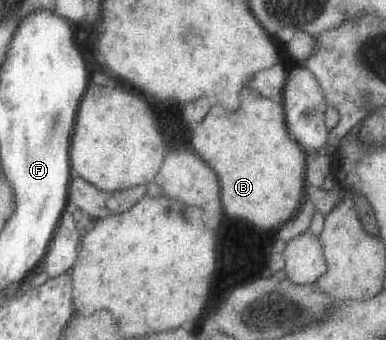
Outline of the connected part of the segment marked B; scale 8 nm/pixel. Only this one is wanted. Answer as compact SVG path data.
M250 87L242 91L240 99L241 105L237 111L227 111L221 105L215 105L201 123L190 123L191 144L202 159L207 159L207 163L219 171L222 208L227 211L227 215L245 217L259 225L259 228L277 230L289 219L296 218L303 186L307 185L308 153L291 137L282 103L259 97L259 93Z

